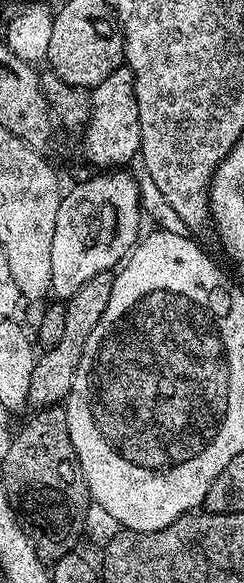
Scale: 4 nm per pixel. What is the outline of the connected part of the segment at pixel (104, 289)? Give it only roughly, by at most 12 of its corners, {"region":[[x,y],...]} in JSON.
{"region":[[113,272],[83,282],[65,304],[59,346],[33,361],[30,405],[57,406],[75,382]]}

